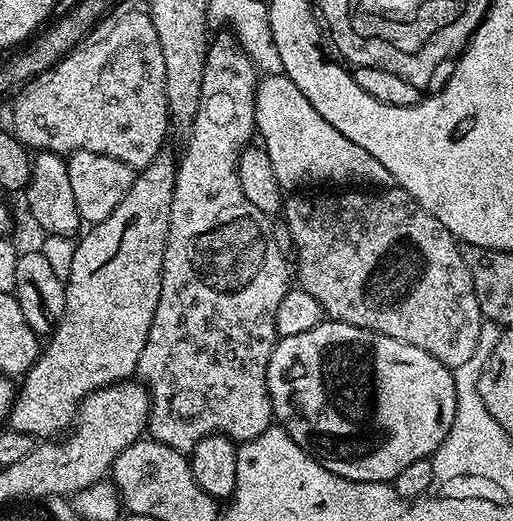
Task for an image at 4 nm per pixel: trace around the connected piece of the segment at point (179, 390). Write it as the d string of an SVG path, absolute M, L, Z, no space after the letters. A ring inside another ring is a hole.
M230 34L223 35L220 39L212 38L207 48L207 60L205 61L205 69L201 77L201 97L202 101L199 102L197 109L197 117L193 117L189 134L191 137L187 141L187 149L183 155L178 158L177 170L175 172L175 188L173 189L173 209L169 213L169 237L165 245L165 257L163 258L163 272L161 273L161 297L157 301L157 309L153 313L153 325L149 329L149 337L145 341L145 349L141 349L141 357L139 358L139 366L137 368L137 375L140 380L145 384L150 397L151 397L151 416L147 418L147 431L150 438L156 439L158 443L169 445L178 451L189 453L197 445L197 441L201 441L210 435L225 435L229 439L234 439L239 443L248 443L249 440L257 438L261 433L265 433L267 427L272 426L273 416L271 414L271 398L269 397L269 389L267 388L267 370L269 369L269 357L273 353L277 342L275 334L275 318L277 317L277 305L281 305L281 297L285 297L285 293L289 290L293 283L293 271L289 266L288 256L281 249L277 249L277 241L271 232L272 220L265 213L261 213L261 209L257 209L257 205L253 205L253 201L249 201L249 197L245 197L244 191L241 189L241 179L237 177L237 161L239 154L242 153L243 148L252 142L253 136L256 134L255 130L255 90L259 84L261 75L257 70L255 63L247 55L247 52L241 48L240 44L236 42Z

